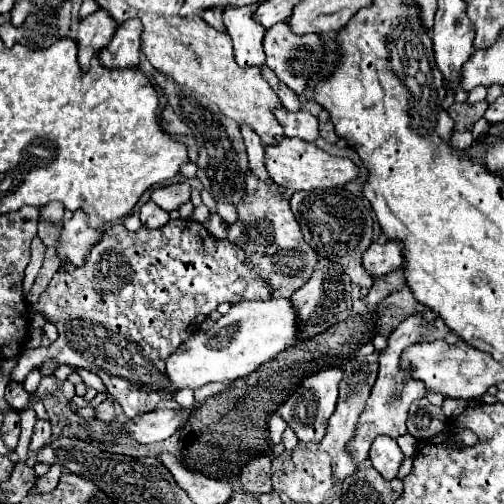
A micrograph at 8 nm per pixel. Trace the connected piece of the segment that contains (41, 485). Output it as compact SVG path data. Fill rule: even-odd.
M53 465L53 467L49 469L47 475L35 479L33 493L41 495L41 493L49 493L49 491L53 491L53 489L57 487L57 483L59 483L59 475L61 475L61 467L59 467L59 465Z

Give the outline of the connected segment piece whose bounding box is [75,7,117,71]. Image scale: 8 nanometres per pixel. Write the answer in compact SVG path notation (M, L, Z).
M101 7L79 23L75 39L79 43L79 65L83 71L89 69L91 57L99 53L103 47L107 47L115 29L117 29L115 19L107 15L107 11L103 11Z

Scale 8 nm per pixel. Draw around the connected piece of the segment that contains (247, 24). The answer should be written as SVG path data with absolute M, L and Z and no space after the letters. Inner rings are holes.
M257 5L225 7L225 13L223 13L225 27L233 39L235 61L243 67L265 63L265 51L263 51L265 29L261 23L253 19L255 9Z

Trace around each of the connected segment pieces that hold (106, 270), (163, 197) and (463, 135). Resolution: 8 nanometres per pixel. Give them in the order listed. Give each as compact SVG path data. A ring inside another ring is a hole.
M175 219L161 229L139 229L137 233L123 227L107 229L107 245L105 239L97 243L83 267L63 263L39 297L39 303L31 305L31 311L45 313L49 321L63 321L59 339L49 347L51 357L59 363L83 367L99 375L109 395L123 407L127 417L135 419L177 395L165 373L165 361L197 331L199 323L203 323L219 303L267 299L267 295L271 295L269 281L247 265L245 251L239 245L227 239L215 239L193 219Z
M175 183L175 185L159 187L159 189L155 189L151 193L151 201L155 201L161 209L165 209L169 213L179 209L189 199L191 199L191 187L189 187L189 183Z
M455 131L449 141L449 145L455 149L464 150L469 147L473 141L474 138L470 131Z

